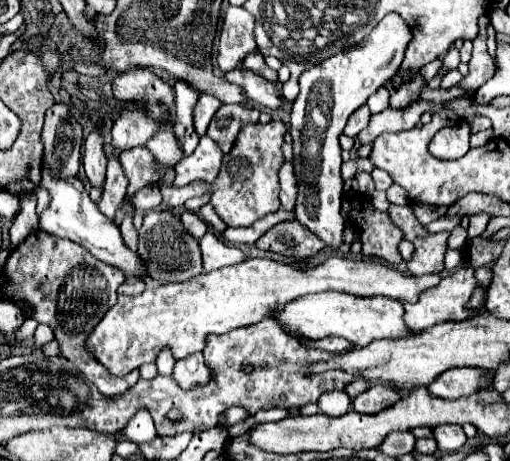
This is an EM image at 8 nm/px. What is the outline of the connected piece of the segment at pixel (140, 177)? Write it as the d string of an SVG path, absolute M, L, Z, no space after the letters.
M146 147L124 151L118 155L118 159L128 179L128 191L126 191L124 205L130 205L130 199L134 197L138 189L146 185L156 185L156 183L172 183L174 179L174 169L160 165Z

